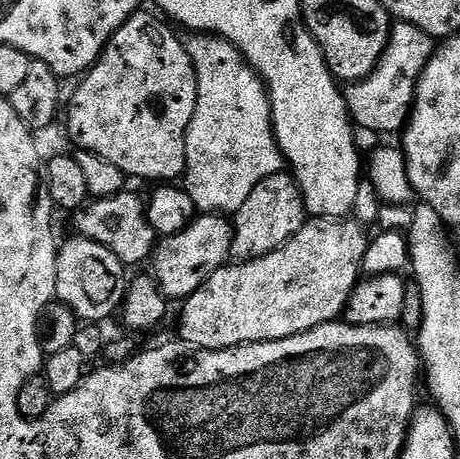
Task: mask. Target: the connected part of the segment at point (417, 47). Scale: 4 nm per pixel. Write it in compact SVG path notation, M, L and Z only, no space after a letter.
M407 21L392 24L391 38L377 67L364 81L354 82L346 90L347 108L351 111L354 124L360 130L368 129L371 133L398 134L410 118L415 89L436 48L436 38L421 31L421 27L410 25Z

